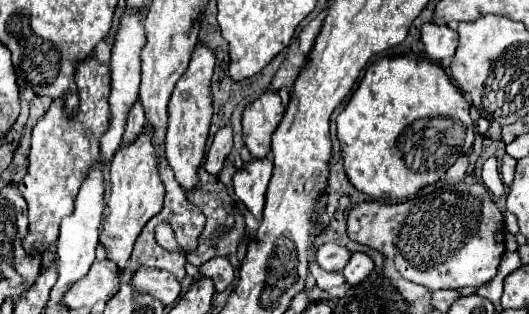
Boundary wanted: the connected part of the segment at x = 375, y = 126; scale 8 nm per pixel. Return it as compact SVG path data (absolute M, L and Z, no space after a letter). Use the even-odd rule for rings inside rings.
M408 56L374 60L368 66L360 86L352 94L350 102L338 114L336 126L342 146L344 172L358 192L372 198L412 198L418 190L436 184L442 174L458 160L458 156L464 154L466 148L470 148L474 142L470 104L462 92L448 80L440 66Z

